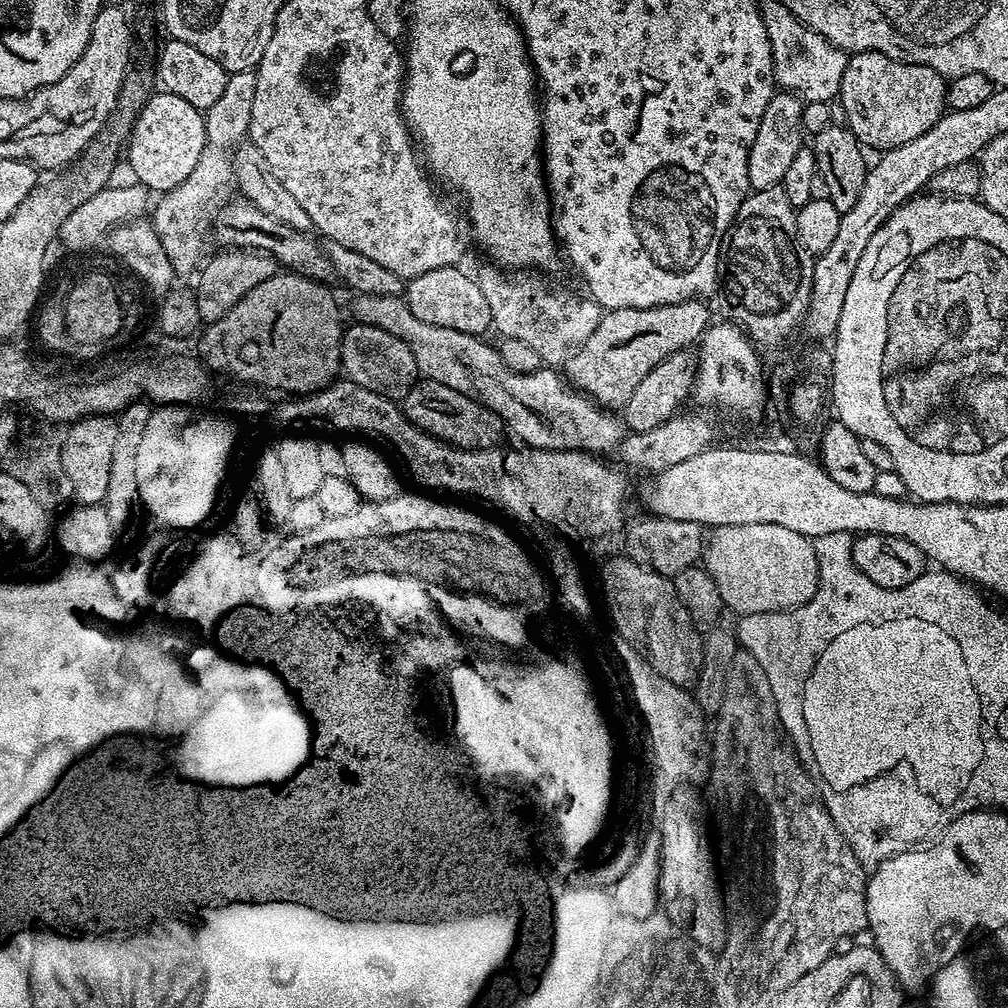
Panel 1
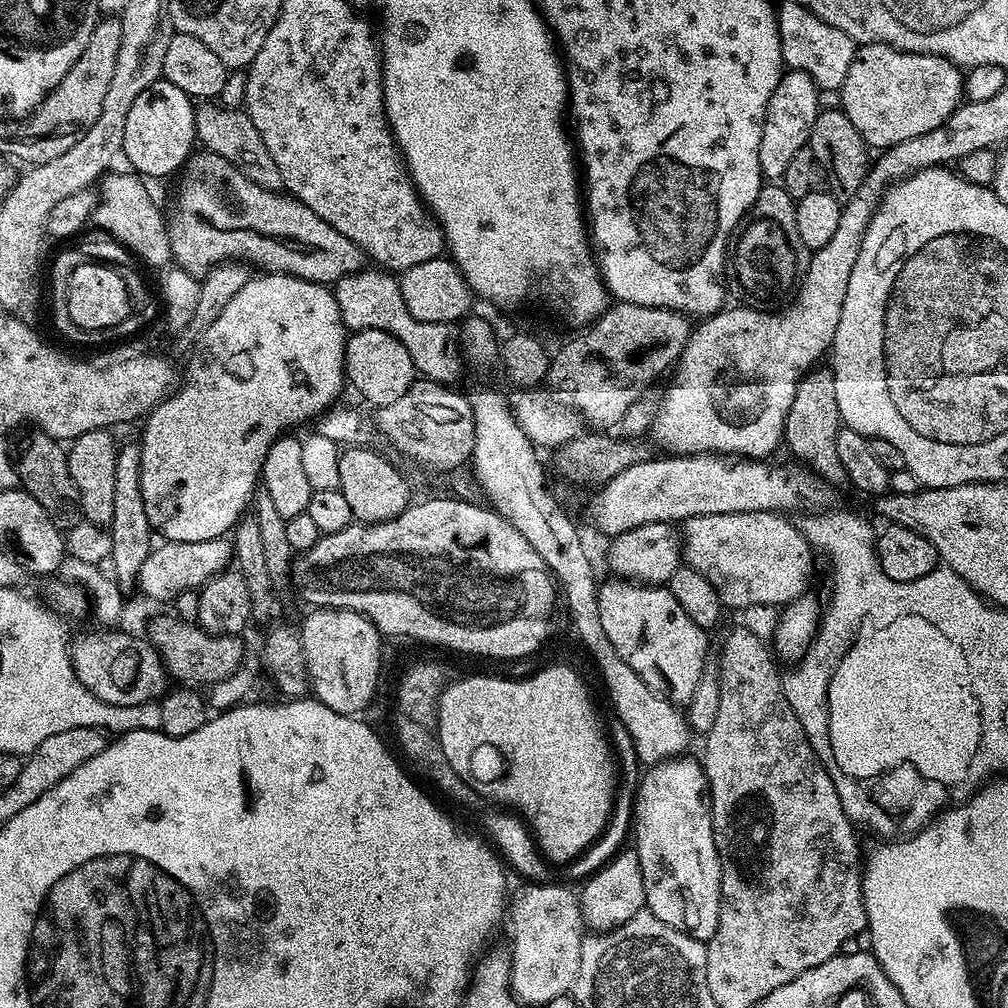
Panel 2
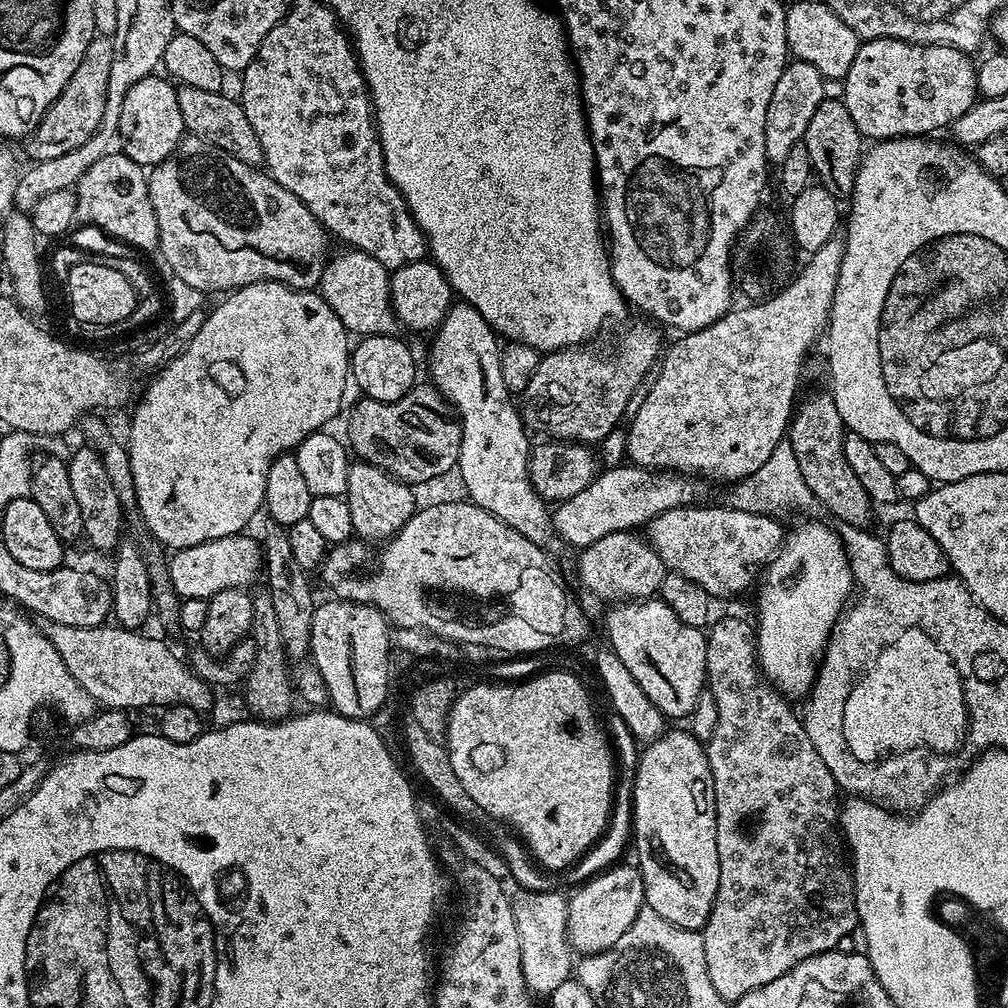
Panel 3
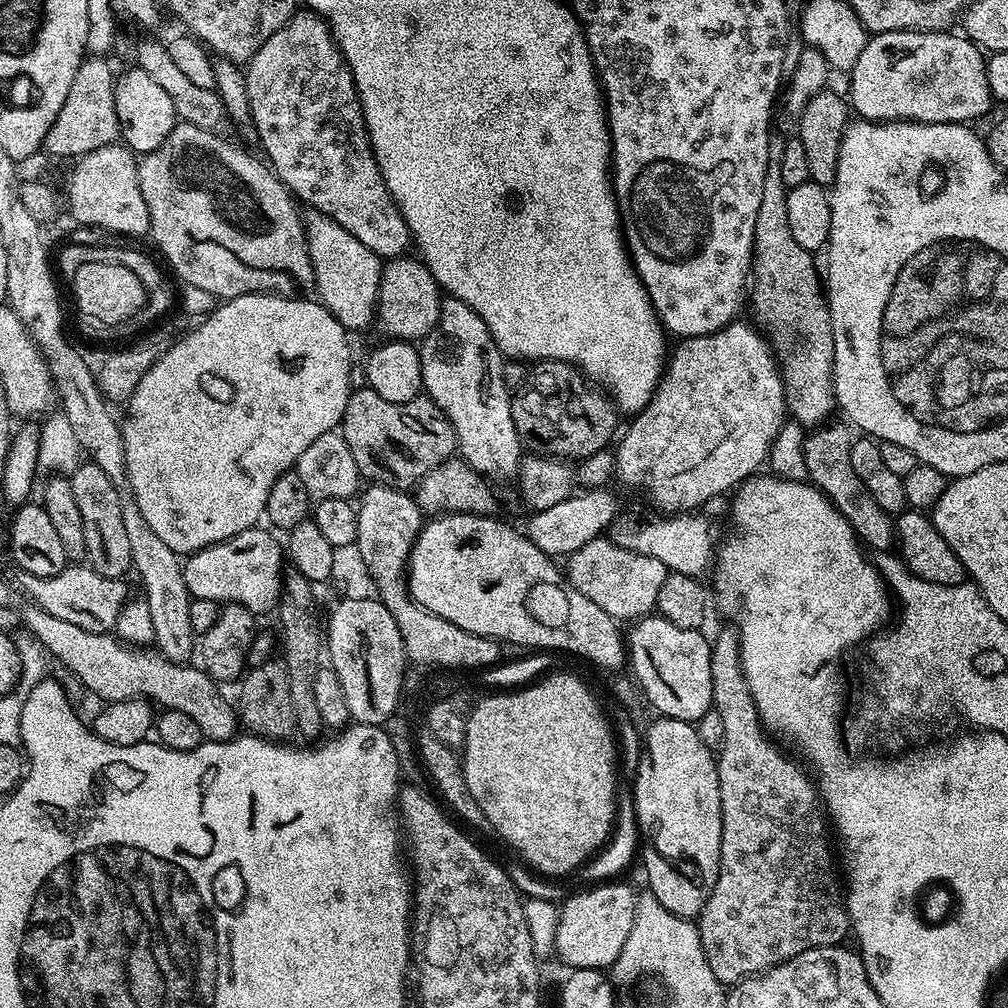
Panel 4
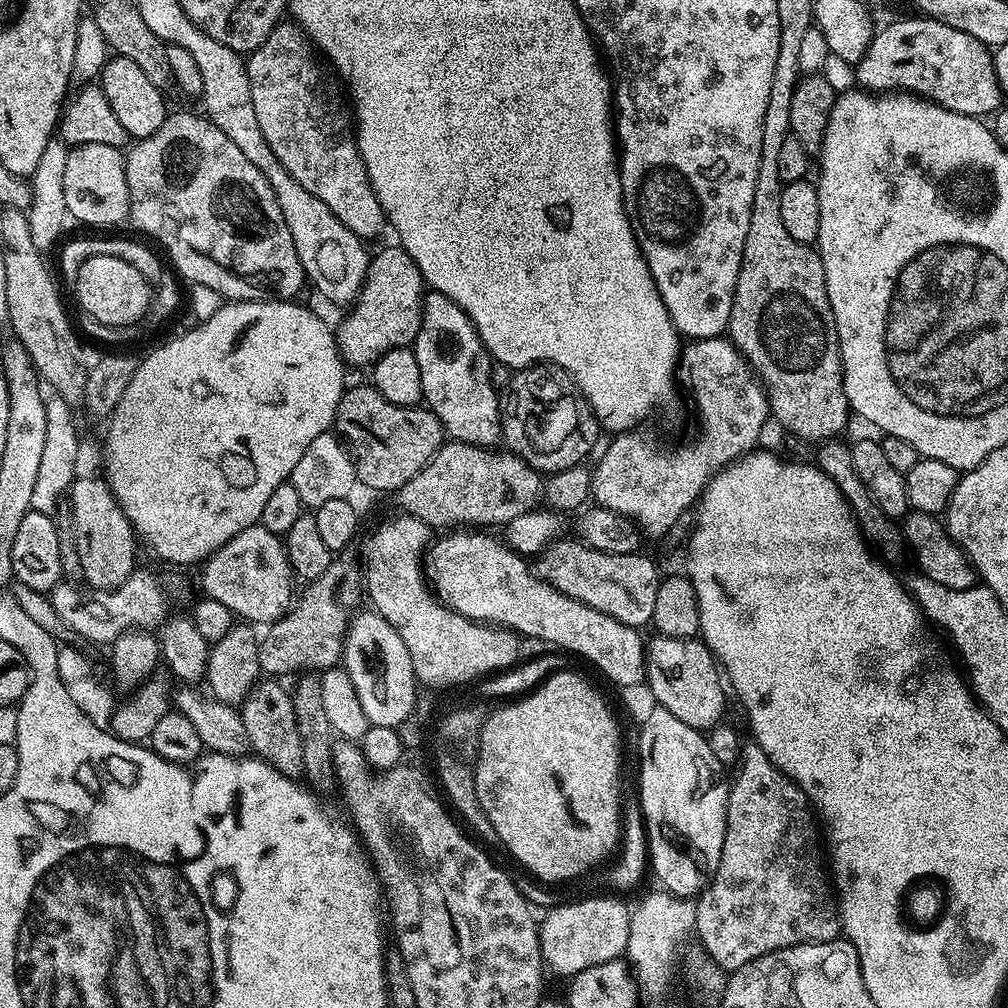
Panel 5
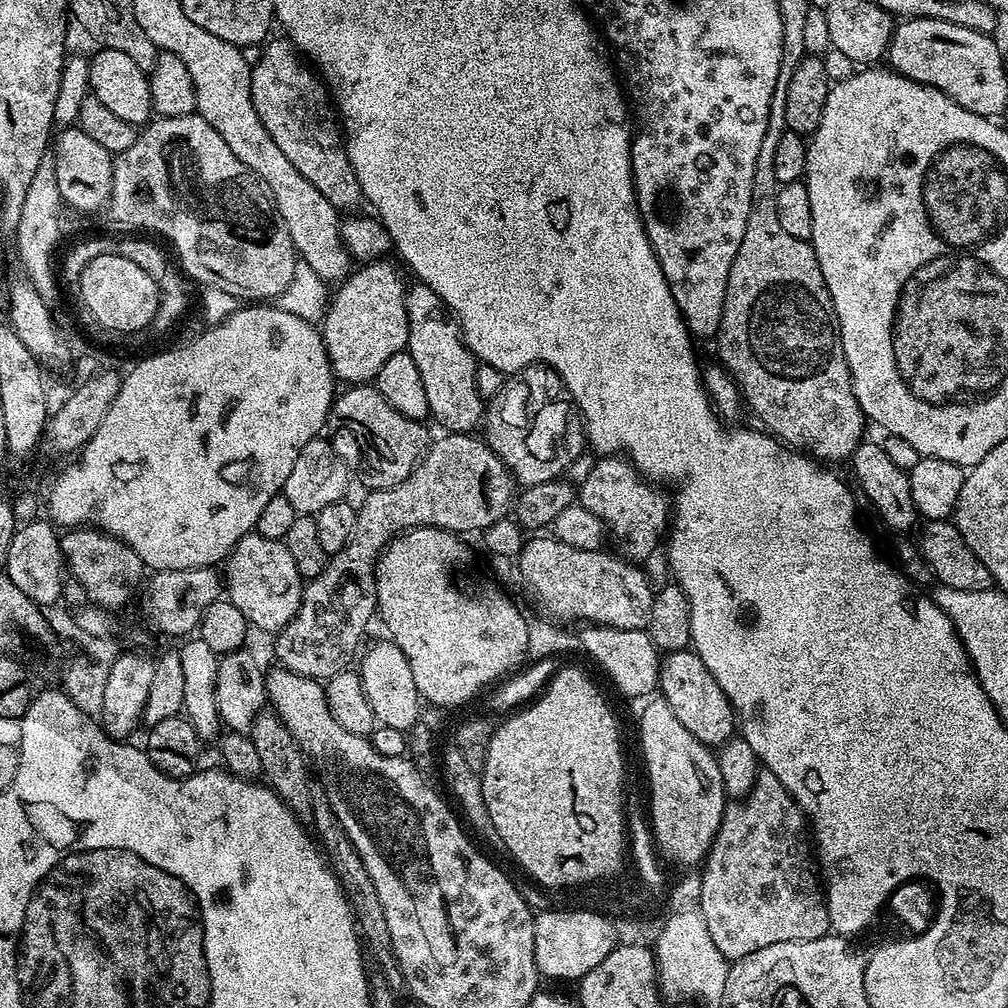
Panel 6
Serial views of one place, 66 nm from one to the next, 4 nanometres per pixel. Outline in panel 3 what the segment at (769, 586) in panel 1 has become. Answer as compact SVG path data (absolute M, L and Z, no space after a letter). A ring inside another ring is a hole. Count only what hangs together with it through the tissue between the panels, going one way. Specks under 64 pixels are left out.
M731 506L700 507L675 508L658 514L646 526L646 539L662 558L668 572L677 572L682 574L682 578L690 578L690 582L698 582L698 586L702 586L702 590L706 590L706 594L717 601L728 600L731 596L746 591L752 583L757 583L758 573L779 553L785 543L786 532L785 529L780 529L780 524L776 521L779 519L768 514L750 514L746 510L738 510Z

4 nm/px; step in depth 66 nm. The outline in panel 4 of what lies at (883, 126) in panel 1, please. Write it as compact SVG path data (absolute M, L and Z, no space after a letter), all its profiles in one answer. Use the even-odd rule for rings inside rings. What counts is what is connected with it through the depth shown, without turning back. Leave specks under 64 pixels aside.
M923 28L875 33L858 54L850 73L852 96L850 108L857 117L877 122L917 120L923 124L968 124L994 107L990 82L986 82L985 53L963 34L945 30L930 32Z

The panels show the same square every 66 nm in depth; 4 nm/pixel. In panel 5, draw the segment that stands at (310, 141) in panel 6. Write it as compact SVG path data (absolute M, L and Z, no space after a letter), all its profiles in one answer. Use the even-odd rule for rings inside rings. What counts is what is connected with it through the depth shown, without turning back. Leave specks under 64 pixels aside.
M295 22L277 24L270 38L266 38L258 50L250 53L246 63L250 78L250 102L254 102L258 130L262 130L262 138L266 138L270 150L274 150L274 158L282 162L290 178L294 178L298 186L310 190L314 198L326 202L326 206L330 206L330 214L334 214L338 222L342 222L361 240L371 242L375 236L383 234L384 228L386 232L386 217L374 194L368 171L362 162L362 154L356 145L354 116L346 103L345 93L322 63L317 49L300 25Z

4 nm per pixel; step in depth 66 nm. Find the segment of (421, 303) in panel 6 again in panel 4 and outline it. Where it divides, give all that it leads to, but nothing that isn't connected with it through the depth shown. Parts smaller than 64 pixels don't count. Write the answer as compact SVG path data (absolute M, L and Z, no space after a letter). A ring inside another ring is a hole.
M445 295L440 301L440 321L429 336L419 341L418 351L424 383L423 395L430 397L440 407L442 414L446 414L456 435L459 455L485 478L496 481L504 480L507 476L515 477L520 467L522 437L514 426L510 390L504 385L502 354L486 322L478 318L478 314L470 310L466 302Z

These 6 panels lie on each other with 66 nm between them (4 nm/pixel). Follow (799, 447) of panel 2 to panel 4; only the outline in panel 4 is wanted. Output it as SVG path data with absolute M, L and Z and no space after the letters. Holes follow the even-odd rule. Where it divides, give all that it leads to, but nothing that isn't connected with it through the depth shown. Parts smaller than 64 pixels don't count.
M828 422L814 428L804 439L803 460L806 462L807 479L815 485L851 524L860 542L876 552L889 551L895 545L895 519L883 510L870 495L870 490L851 465L850 450L853 435L842 424Z

